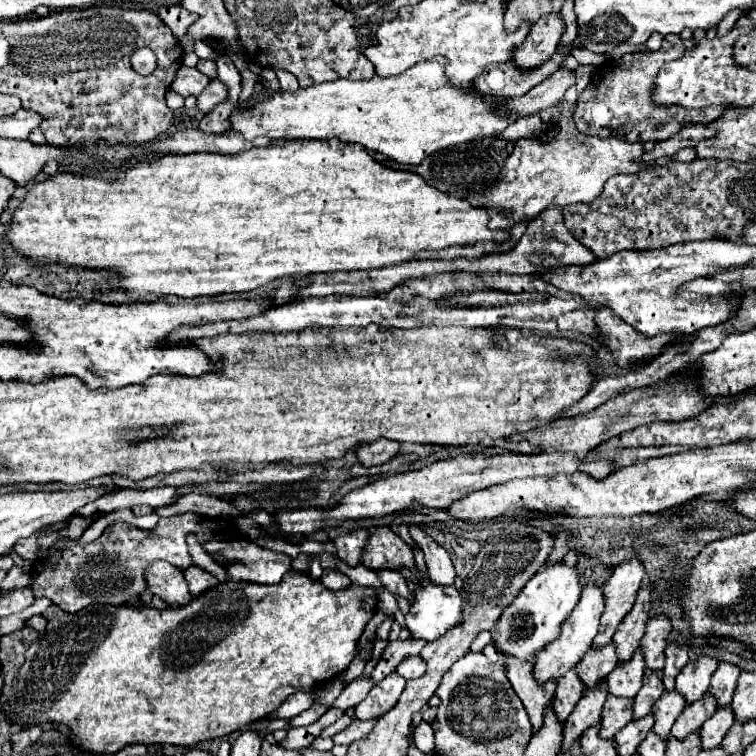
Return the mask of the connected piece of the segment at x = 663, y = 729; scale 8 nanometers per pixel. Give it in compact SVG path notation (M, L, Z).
M664 692L662 700L654 704L652 714L656 718L654 722L654 732L662 738L670 738L670 728L674 724L674 720L678 718L678 714L684 710L686 700L680 696L680 692Z

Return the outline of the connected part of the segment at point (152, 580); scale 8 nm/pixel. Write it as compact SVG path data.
M154 560L148 568L146 568L146 584L148 590L156 596L160 596L168 606L178 604L184 606L192 600L188 584L182 576L182 572L172 566L170 562L162 562L162 560Z

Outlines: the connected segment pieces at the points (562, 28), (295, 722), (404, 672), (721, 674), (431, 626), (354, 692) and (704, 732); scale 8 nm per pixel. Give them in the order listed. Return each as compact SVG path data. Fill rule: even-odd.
M542 16L536 24L532 24L528 38L514 52L514 60L520 68L536 68L542 62L550 60L554 54L562 34L566 32L566 24L560 16Z
M314 703L308 710L291 719L290 727L307 726L315 722L327 711L327 708L321 704Z
M406 656L406 658L398 664L396 672L398 672L402 678L406 678L406 680L418 678L418 676L422 676L422 674L426 672L426 664L424 664L424 660L422 660L420 656Z
M720 662L716 672L712 674L712 684L710 692L716 696L718 706L724 706L732 700L732 692L736 688L736 680L740 674L740 666L730 664L730 662Z
M428 584L428 586L416 590L416 604L406 614L406 628L412 632L412 638L424 638L424 640L432 642L438 636L442 636L444 632L456 628L456 624L460 624L460 616L462 616L460 592L454 586Z
M360 676L360 678L348 682L346 688L342 690L342 694L334 700L332 706L334 706L334 708L340 708L340 710L346 710L346 708L350 708L350 706L356 706L356 704L362 702L364 696L370 692L372 684L374 684L374 682L372 682L372 676Z
M728 704L728 708L716 708L714 716L710 716L710 718L704 722L704 726L700 728L702 748L714 748L714 746L720 746L722 738L726 736L726 732L730 730L732 724L734 724L732 706Z

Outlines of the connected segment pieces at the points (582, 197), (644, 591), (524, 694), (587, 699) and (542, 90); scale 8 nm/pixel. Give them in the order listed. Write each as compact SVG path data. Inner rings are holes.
M562 110L560 132L552 138L552 142L518 140L514 152L500 170L498 182L484 192L466 194L466 200L474 206L486 206L492 210L490 228L510 228L512 224L524 220L524 216L534 220L544 208L552 204L590 204L602 192L602 186L610 176L636 174L642 168L648 168L648 164L640 160L642 154L642 142L628 142L620 140L618 136L584 136L568 118L568 110ZM502 210L512 210L512 214L504 216Z
M642 584L632 610L620 622L620 626L612 638L620 660L628 660L634 654L634 650L640 646L640 640L646 632L646 622L648 622L648 610L650 610L650 598L652 598L650 594L652 594L650 586Z
M500 652L500 656L504 658L508 680L530 716L532 730L534 732L540 730L540 726L544 722L544 708L552 700L552 694L556 690L556 680L550 680L548 684L544 684L542 686L544 696L540 696L540 684L532 676L534 658L532 660L516 660L516 656L504 656L504 652Z
M606 680L604 684L600 684L600 688L592 688L592 692L582 694L580 702L576 704L574 712L568 716L564 724L564 742L562 742L564 748L568 748L576 738L580 738L586 728L600 724L602 706L604 706L606 696L608 696Z
M560 68L558 72L554 72L552 76L548 76L544 82L540 82L538 86L534 86L530 92L526 92L524 96L512 98L506 102L504 108L512 108L522 116L530 116L530 114L538 114L544 108L554 106L556 102L560 102L564 98L564 92L576 84L576 70L570 68Z

